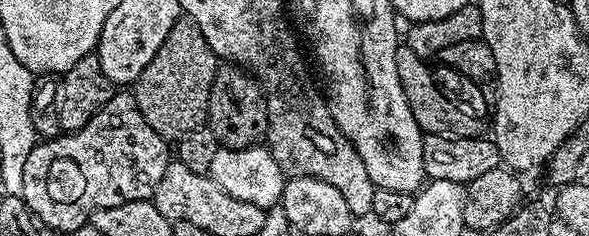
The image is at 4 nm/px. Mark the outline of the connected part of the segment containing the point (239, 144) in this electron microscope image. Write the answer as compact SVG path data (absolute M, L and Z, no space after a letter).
M218 65L209 93L207 128L215 136L218 147L227 150L242 150L262 145L269 136L269 117L267 100L257 79L239 66Z

